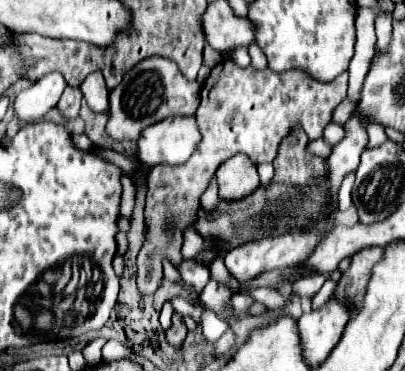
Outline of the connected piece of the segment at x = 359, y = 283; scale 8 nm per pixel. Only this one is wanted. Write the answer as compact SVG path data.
M366 247L362 251L356 251L350 259L350 267L344 273L344 293L338 293L340 301L348 301L358 307L362 303L366 285L370 281L372 267L382 259L382 249L380 247Z

